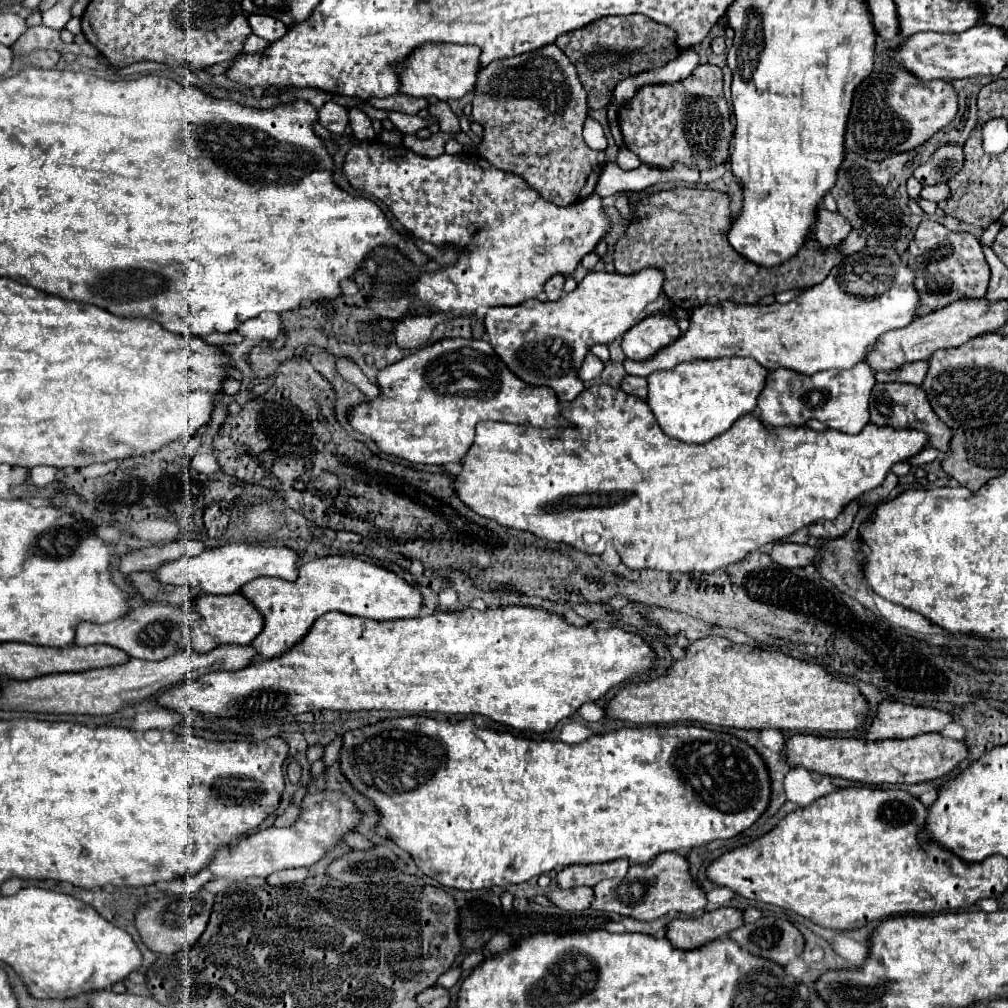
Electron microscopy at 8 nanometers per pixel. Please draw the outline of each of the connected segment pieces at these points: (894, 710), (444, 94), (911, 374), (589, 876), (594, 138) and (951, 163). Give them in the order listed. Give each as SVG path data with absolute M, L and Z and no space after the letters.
M884 700L878 708L878 716L866 732L866 740L886 740L886 738L910 738L928 732L942 732L954 714L942 712L930 706L912 706L902 702Z
M422 44L414 48L400 64L396 64L394 72L400 76L400 94L414 98L438 98L438 100L456 100L470 92L476 84L476 74L480 66L476 66L476 58L480 52L474 46L448 46L448 44Z
M920 360L920 362L910 362L900 366L898 370L890 370L890 372L876 372L876 380L878 382L906 382L906 384L922 384L924 378L928 374L928 360Z
M612 860L606 864L574 864L558 872L556 884L558 888L574 888L574 886L596 886L600 880L618 878L628 872L628 860Z
M586 118L584 122L584 140L590 148L594 150L606 150L606 136L604 136L604 130L602 126L594 120L594 118Z
M944 144L928 158L928 162L924 162L914 170L914 178L922 186L940 184L954 178L962 170L962 166L964 166L964 148L958 144Z

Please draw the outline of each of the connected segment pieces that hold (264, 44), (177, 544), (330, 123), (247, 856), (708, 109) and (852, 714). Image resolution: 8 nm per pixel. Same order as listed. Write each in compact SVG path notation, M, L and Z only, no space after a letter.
M250 34L248 38L246 38L246 42L244 42L244 54L260 54L260 52L264 52L264 50L268 50L270 48L270 42L268 40L264 40L264 38L258 38L256 34Z
M174 540L164 546L148 546L140 550L132 550L130 554L122 556L120 570L124 574L132 572L156 572L160 566L186 558L186 556L198 556L206 550L204 542L198 540Z
M326 102L320 108L318 116L320 116L320 124L334 134L342 134L344 128L348 126L348 110L336 102Z
M316 790L308 792L302 798L302 812L300 818L288 826L288 828L264 828L254 834L250 834L246 840L242 840L234 848L226 848L224 852L216 854L212 866L208 870L214 874L214 878L224 878L230 882L240 882L250 876L270 876L272 872L284 870L284 868L308 868L316 862L320 862L326 856L326 850L334 850L346 834L354 832L358 822L362 820L362 812L356 808L356 804L344 794L336 790Z
M702 64L690 74L686 80L674 84L646 84L642 86L628 104L618 110L620 130L624 134L626 148L632 150L644 164L668 168L672 162L684 162L688 166L696 166L700 170L708 170L720 162L726 162L730 156L730 138L734 126L730 124L730 110L724 98L724 82L722 68L712 64Z
M708 636L688 646L686 658L672 664L668 676L636 682L624 686L606 706L608 718L620 718L634 724L676 724L676 722L700 722L726 728L780 728L800 732L830 732L830 730L856 730L868 718L870 704L858 686L848 684L832 676L820 664L800 662L782 652L770 652L752 648L746 644L734 644L720 636Z

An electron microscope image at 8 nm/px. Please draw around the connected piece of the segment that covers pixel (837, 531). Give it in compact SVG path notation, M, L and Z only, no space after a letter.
M858 500L856 502L850 502L842 510L842 514L840 514L840 518L836 522L818 522L816 526L810 526L810 538L830 540L830 538L844 536L850 530L850 526L852 526L852 522L854 522L854 518L858 514L858 508L860 508L860 502Z

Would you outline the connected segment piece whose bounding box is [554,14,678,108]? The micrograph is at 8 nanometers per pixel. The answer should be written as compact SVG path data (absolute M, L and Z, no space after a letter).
M642 14L628 18L600 18L590 26L572 30L572 34L562 34L554 44L576 64L590 108L608 106L612 88L616 82L624 80L624 76L662 66L678 54L676 46L672 46L672 30L644 18Z

